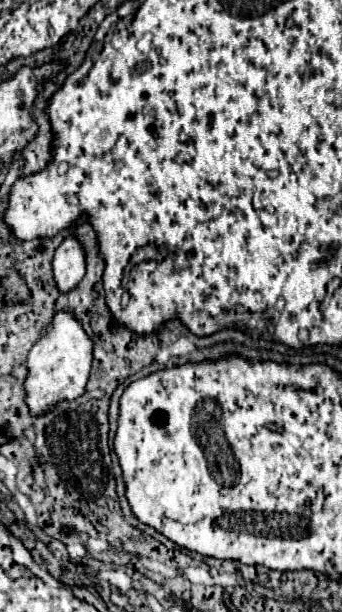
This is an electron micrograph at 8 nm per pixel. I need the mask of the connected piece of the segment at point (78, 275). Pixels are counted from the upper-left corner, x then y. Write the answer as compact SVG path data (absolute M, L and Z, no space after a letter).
M70 236L66 238L60 248L54 254L54 282L62 294L74 290L78 282L84 278L84 252L80 248L80 242Z

